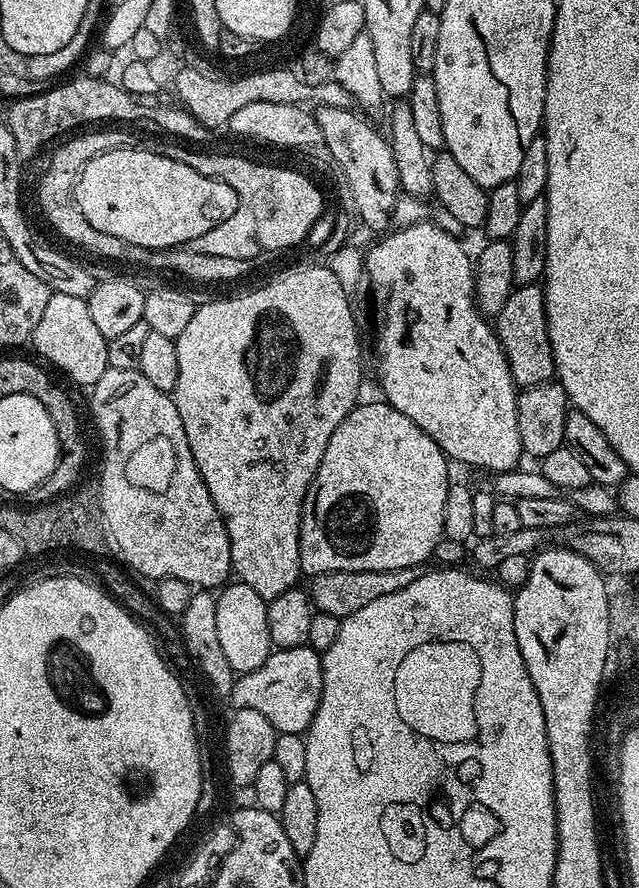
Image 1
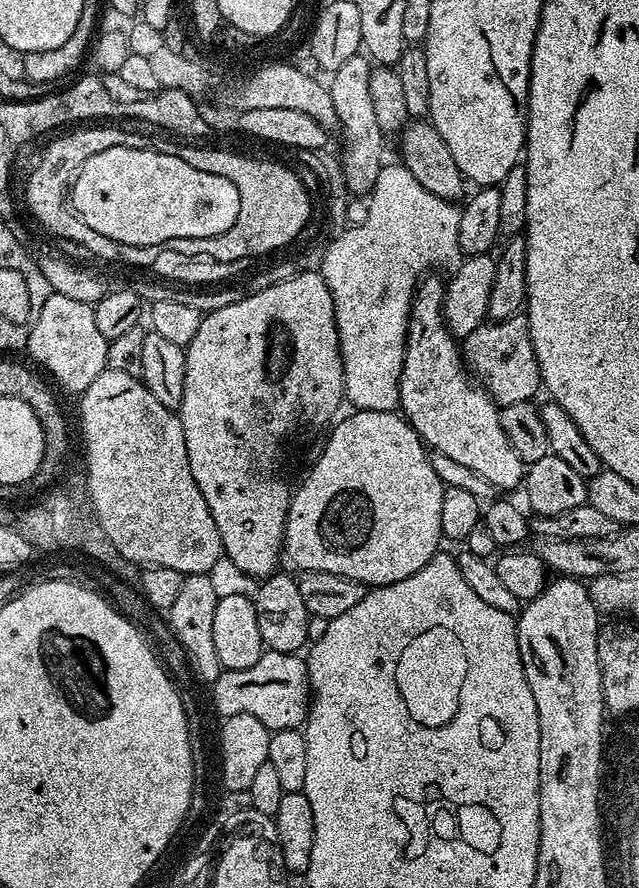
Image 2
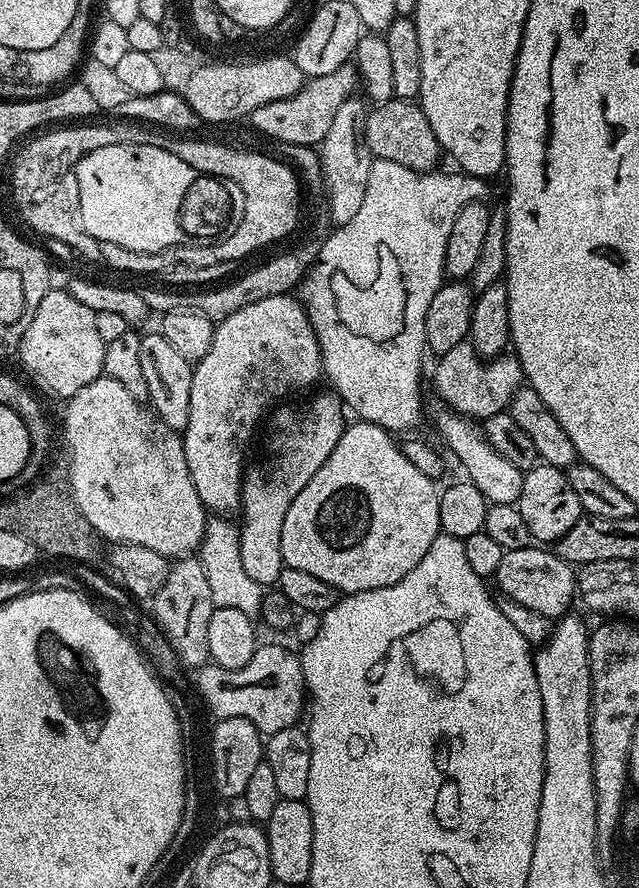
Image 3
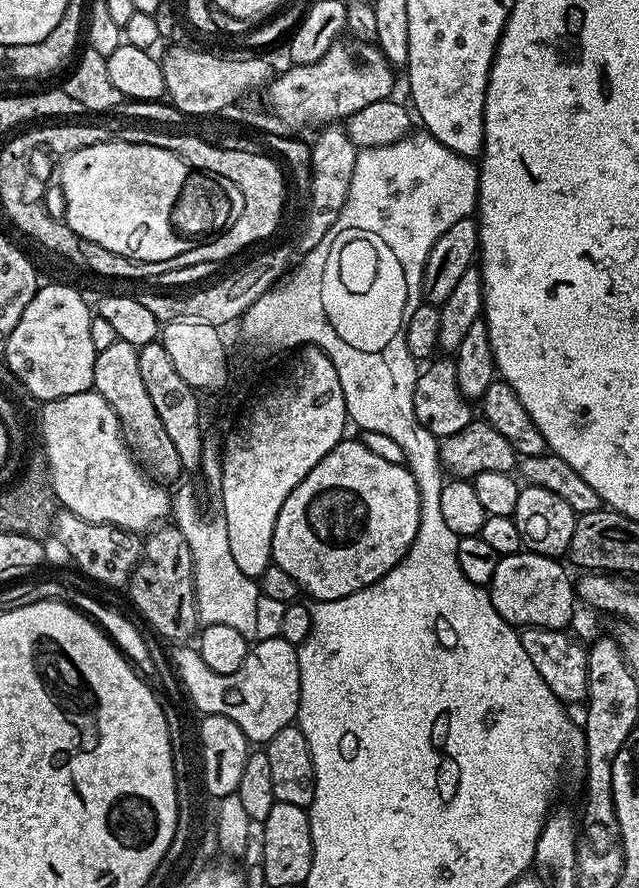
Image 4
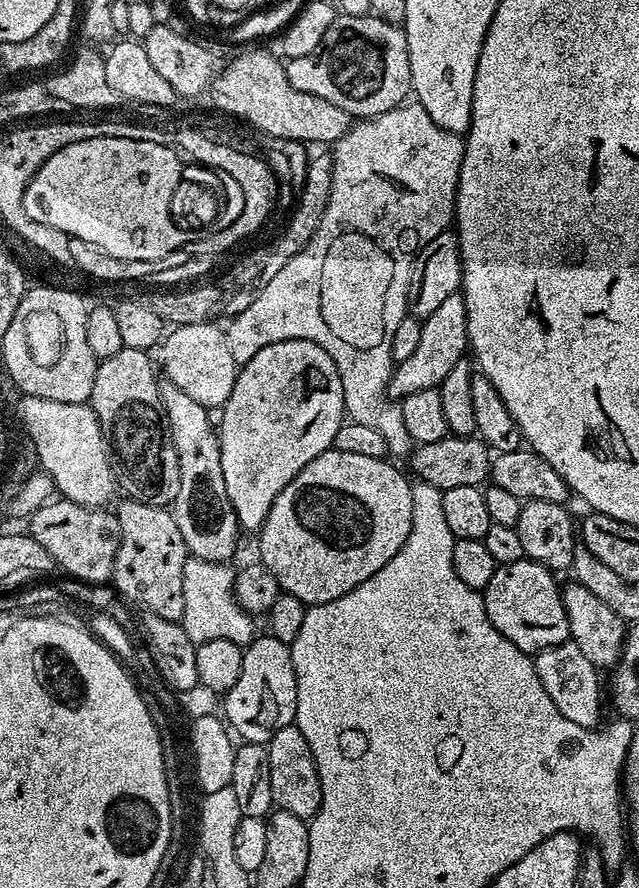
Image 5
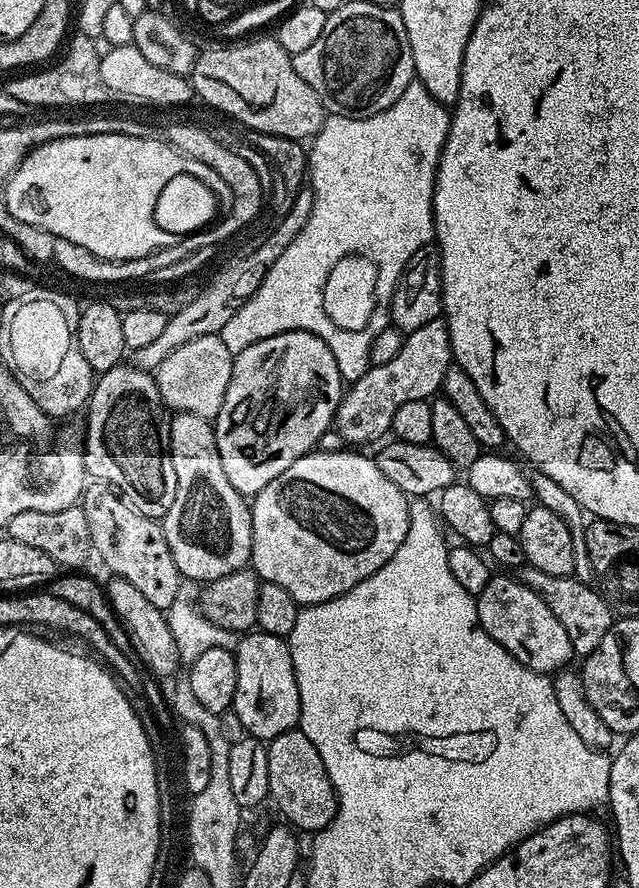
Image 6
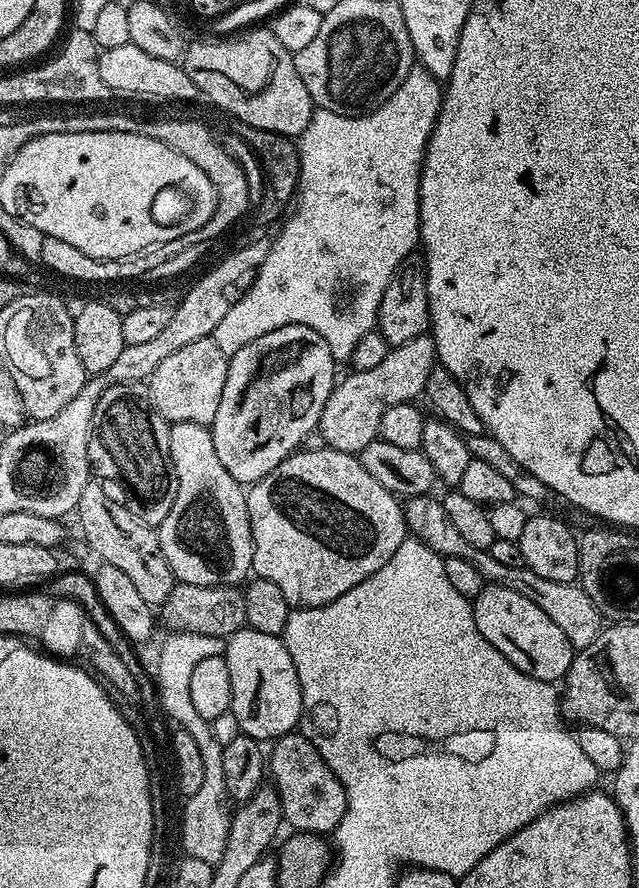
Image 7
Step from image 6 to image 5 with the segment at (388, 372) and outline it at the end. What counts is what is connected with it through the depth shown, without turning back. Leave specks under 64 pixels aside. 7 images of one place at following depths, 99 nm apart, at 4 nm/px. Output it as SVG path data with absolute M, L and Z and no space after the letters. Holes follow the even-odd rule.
M460 292L450 294L450 298L446 298L446 302L442 302L442 306L438 306L438 310L434 310L434 314L423 317L420 329L422 334L418 337L418 346L415 347L414 354L410 354L410 358L406 358L406 362L395 365L392 378L388 381L387 395L389 397L403 398L410 394L418 394L418 390L439 389L446 374L450 374L450 370L454 370L454 366L458 366L458 362L465 359L469 347L468 331L466 330L466 302L463 295Z

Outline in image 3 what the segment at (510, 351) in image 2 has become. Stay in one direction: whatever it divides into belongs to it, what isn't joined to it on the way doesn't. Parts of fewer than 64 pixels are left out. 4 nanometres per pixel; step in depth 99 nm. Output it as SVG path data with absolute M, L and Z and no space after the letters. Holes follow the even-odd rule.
M467 342L453 346L451 350L439 353L435 357L436 365L432 368L432 384L436 387L436 396L441 400L445 409L467 416L469 420L482 422L494 414L507 409L510 398L514 398L516 391L525 383L524 371L520 359L515 354L501 354L495 358L484 359L474 350L474 346Z

